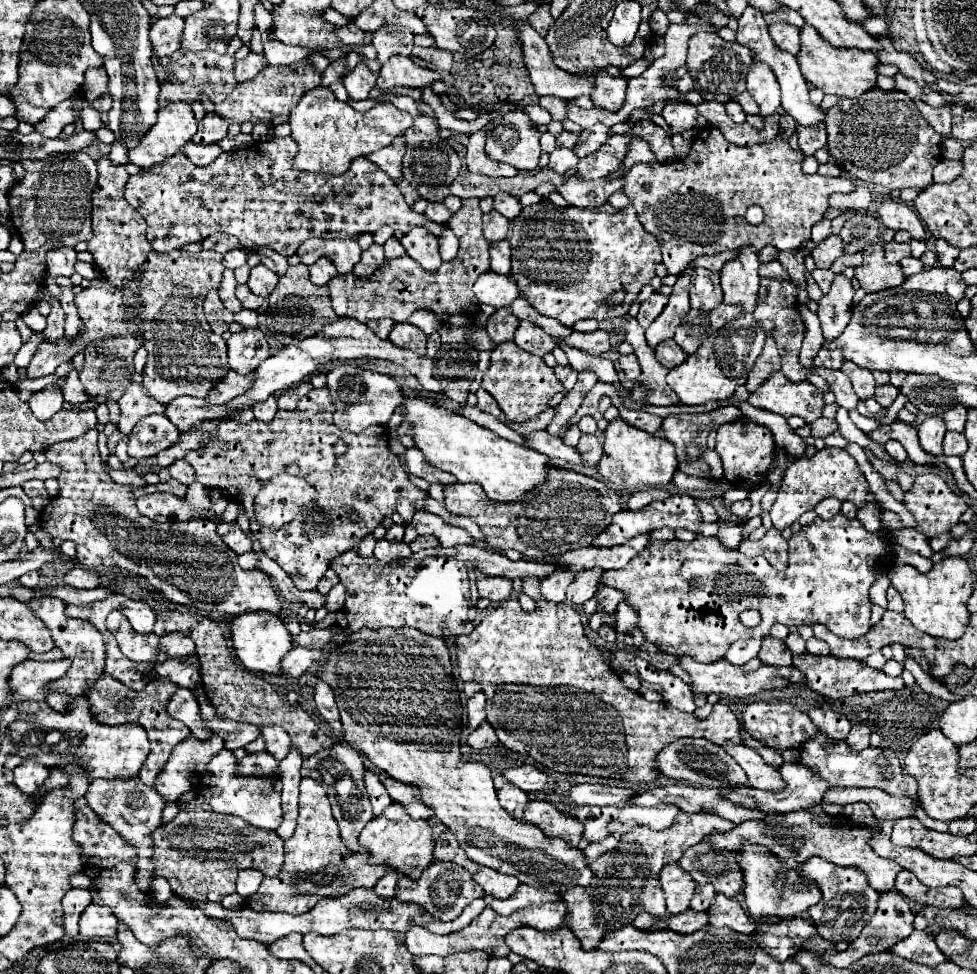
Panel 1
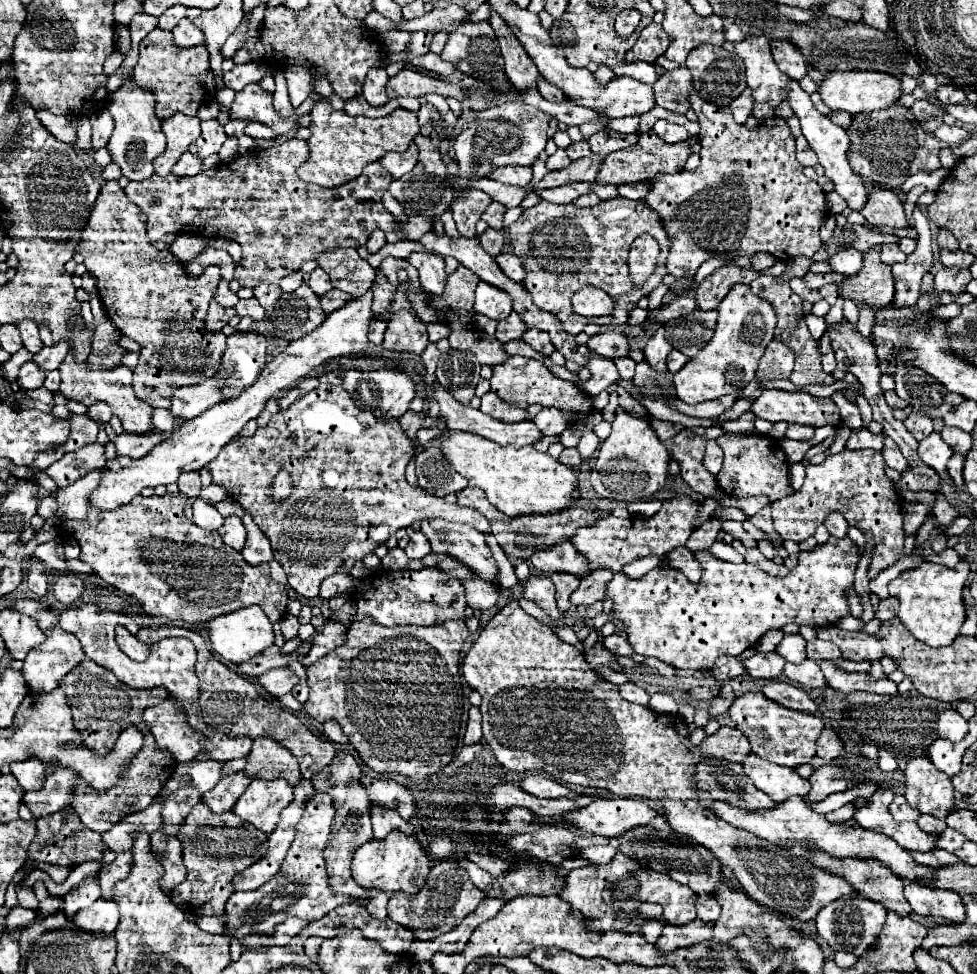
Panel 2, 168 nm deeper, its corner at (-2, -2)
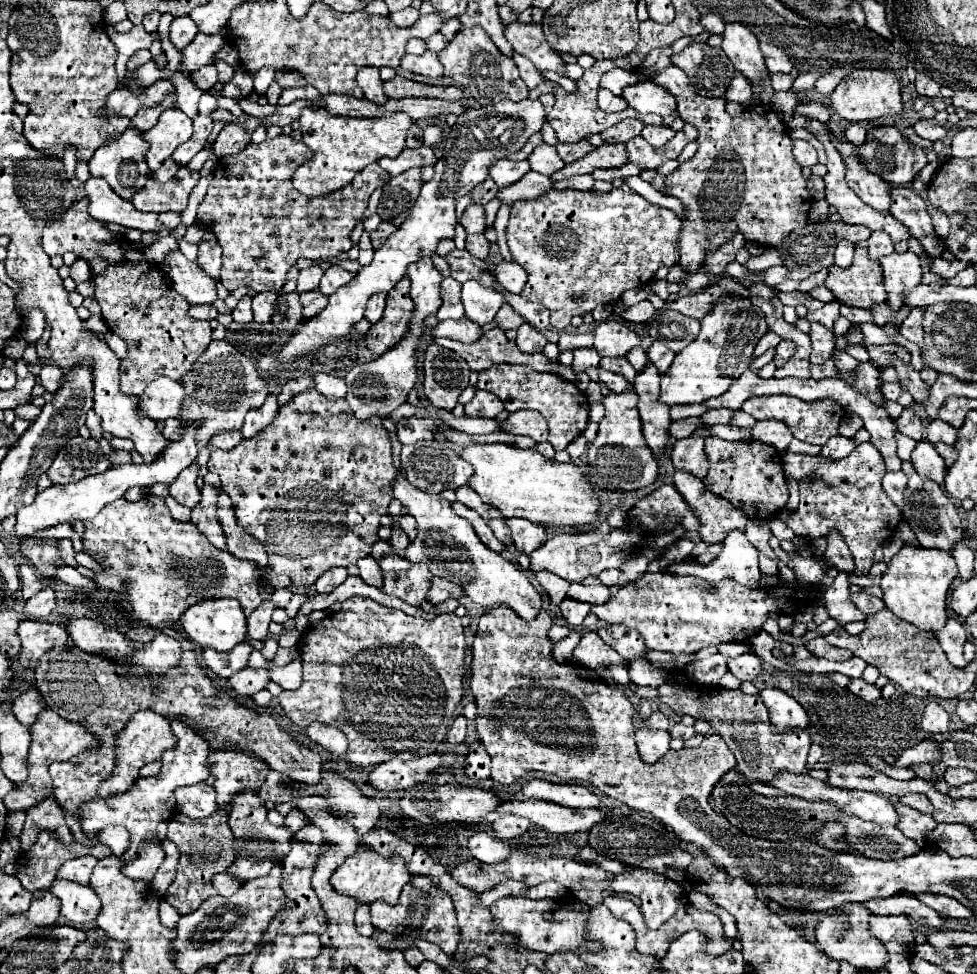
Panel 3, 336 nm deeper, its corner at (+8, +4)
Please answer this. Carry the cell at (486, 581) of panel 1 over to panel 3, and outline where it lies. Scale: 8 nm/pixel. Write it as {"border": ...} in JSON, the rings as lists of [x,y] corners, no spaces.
{"border":[[[434,578],[434,586],[430,588],[430,602],[432,604],[440,604],[440,602],[444,602],[448,598],[460,600],[464,596],[466,596],[466,592],[464,592],[462,586],[452,584],[450,580],[444,580],[444,578]]]}

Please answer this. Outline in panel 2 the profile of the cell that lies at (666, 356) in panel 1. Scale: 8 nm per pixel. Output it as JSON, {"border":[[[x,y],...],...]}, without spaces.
{"border":[[[672,350],[672,352],[668,354],[668,370],[670,370],[672,374],[676,374],[686,362],[688,362],[688,358],[686,358],[682,352],[678,352],[678,350]]]}

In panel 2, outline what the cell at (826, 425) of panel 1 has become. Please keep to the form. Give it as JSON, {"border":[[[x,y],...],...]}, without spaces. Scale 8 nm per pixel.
{"border":[[[790,424],[786,430],[786,438],[790,440],[810,440],[812,434],[814,434],[814,428],[800,426],[800,424]]]}

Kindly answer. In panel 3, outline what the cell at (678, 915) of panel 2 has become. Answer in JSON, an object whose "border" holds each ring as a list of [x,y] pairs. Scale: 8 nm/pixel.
{"border":[[[624,866],[622,872],[618,872],[612,878],[608,878],[608,886],[612,888],[614,894],[628,892],[628,894],[638,896],[640,902],[642,902],[642,908],[640,910],[642,910],[644,920],[646,920],[646,924],[650,928],[660,928],[666,920],[670,920],[676,914],[676,910],[680,906],[688,904],[688,896],[686,896],[684,888],[678,882],[674,882],[674,880],[666,878],[666,876],[660,876],[660,874],[652,872],[652,870],[638,868],[638,866]]]}

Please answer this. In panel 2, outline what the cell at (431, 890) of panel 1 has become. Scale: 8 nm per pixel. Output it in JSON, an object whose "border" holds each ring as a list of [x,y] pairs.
{"border":[[[442,860],[430,868],[428,880],[416,896],[406,898],[406,894],[402,892],[396,892],[390,896],[388,918],[412,932],[418,932],[420,940],[432,940],[436,938],[436,934],[446,934],[454,930],[470,912],[476,910],[482,898],[484,898],[484,892],[472,884],[468,872],[458,862]]]}

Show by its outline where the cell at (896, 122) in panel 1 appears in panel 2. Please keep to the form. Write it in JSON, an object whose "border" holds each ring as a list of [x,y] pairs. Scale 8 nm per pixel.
{"border":[[[900,104],[854,116],[852,128],[846,132],[852,142],[852,154],[850,154],[852,170],[860,174],[866,182],[882,184],[886,188],[896,190],[904,184],[908,176],[920,170],[932,172],[940,168],[938,160],[940,142],[920,128],[910,108],[904,108]]]}

